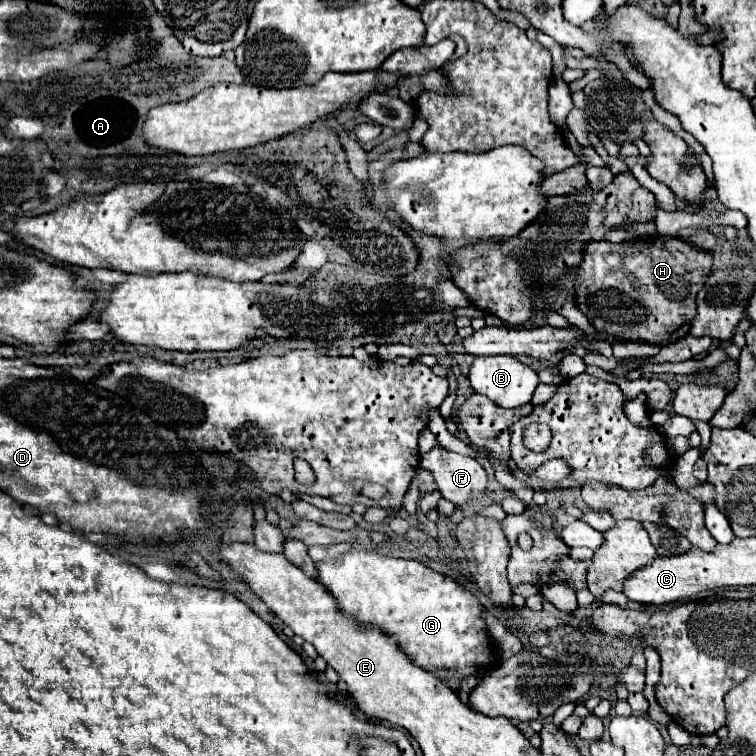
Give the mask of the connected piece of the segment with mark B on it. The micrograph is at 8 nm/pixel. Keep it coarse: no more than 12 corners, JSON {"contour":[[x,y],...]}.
{"contour":[[508,355],[476,357],[474,393],[500,407],[530,403],[540,377]]}

